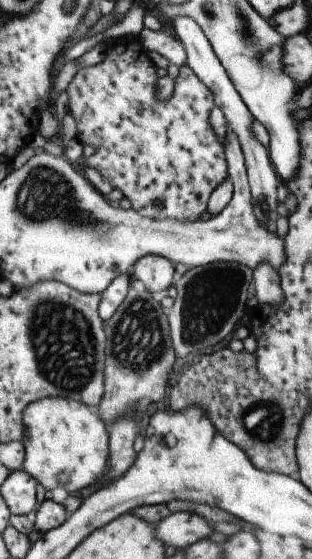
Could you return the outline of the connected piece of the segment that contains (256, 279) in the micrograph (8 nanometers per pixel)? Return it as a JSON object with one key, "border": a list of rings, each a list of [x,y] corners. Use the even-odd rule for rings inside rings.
{"border":[[[262,262],[253,270],[252,274],[252,300],[257,304],[268,304],[268,306],[280,306],[284,296],[280,290],[280,280],[276,270],[268,264]]]}

